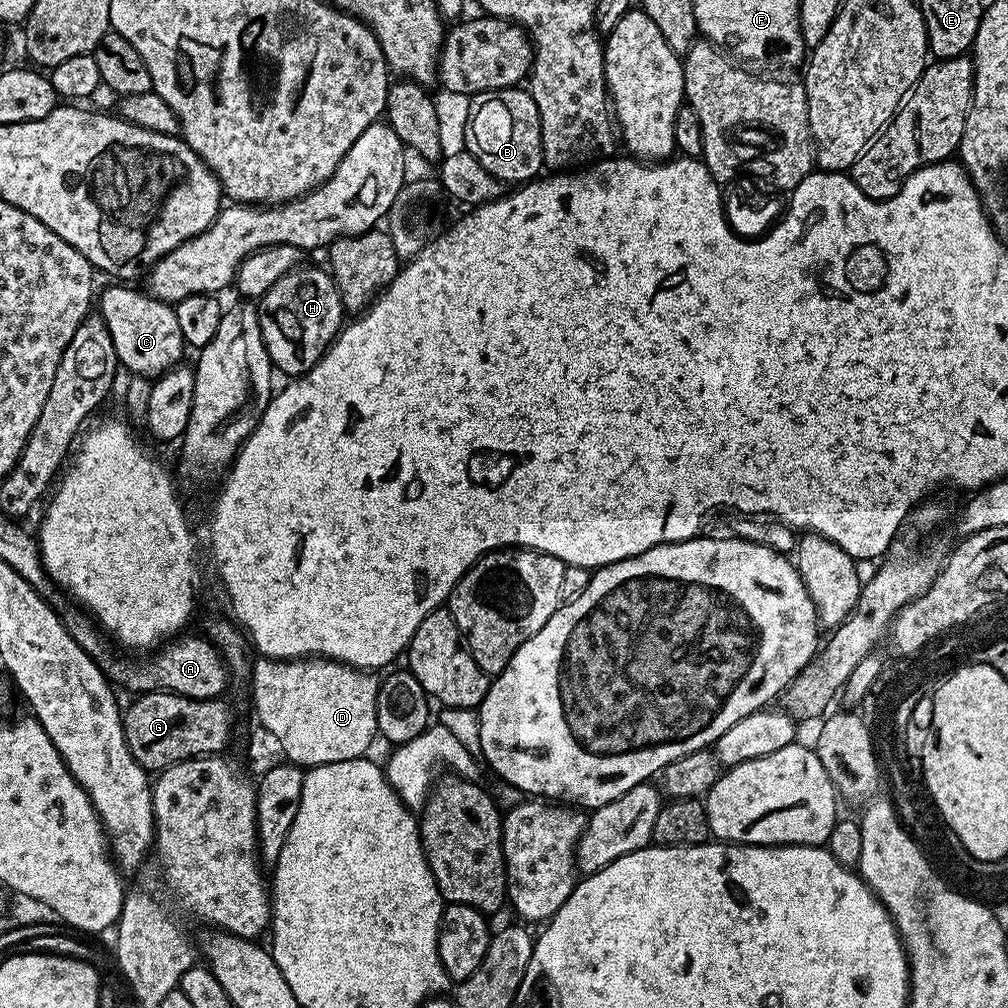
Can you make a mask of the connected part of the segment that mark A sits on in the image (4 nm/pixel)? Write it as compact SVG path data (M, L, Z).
M71 607L59 609L66 630L74 638L74 642L78 642L78 646L82 646L82 650L92 656L92 660L104 671L113 685L121 684L122 687L129 688L132 694L172 692L198 700L214 700L225 695L224 687L227 686L228 680L230 681L228 666L212 641L203 635L181 635L165 643L155 654L149 655L152 656L149 660L119 660L116 657L117 649L110 643L109 637L92 623L79 607Z

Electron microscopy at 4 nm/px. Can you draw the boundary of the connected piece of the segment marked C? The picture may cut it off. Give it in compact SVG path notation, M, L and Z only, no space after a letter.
M136 286L116 287L120 288L108 288L101 296L99 293L98 314L106 322L110 338L114 338L117 361L130 371L149 378L175 368L185 359L186 353L175 307L169 301L156 299L147 291L139 292Z

